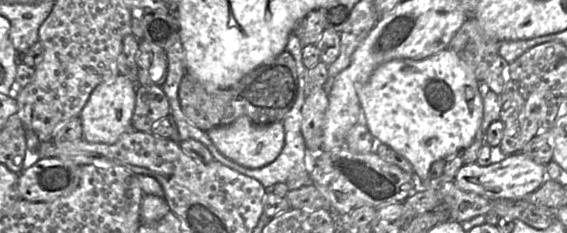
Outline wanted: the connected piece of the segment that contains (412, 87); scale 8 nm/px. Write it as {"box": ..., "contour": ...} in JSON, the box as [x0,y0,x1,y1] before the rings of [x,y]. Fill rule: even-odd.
{"box":[358,49,483,187],"contour":[[[450,49],[425,59],[395,59],[378,66],[367,83],[358,90],[363,121],[377,142],[403,155],[413,166],[424,186],[440,187],[441,179],[430,179],[429,170],[437,160],[461,154],[476,139],[483,120],[483,96],[480,81],[472,69]]]}

